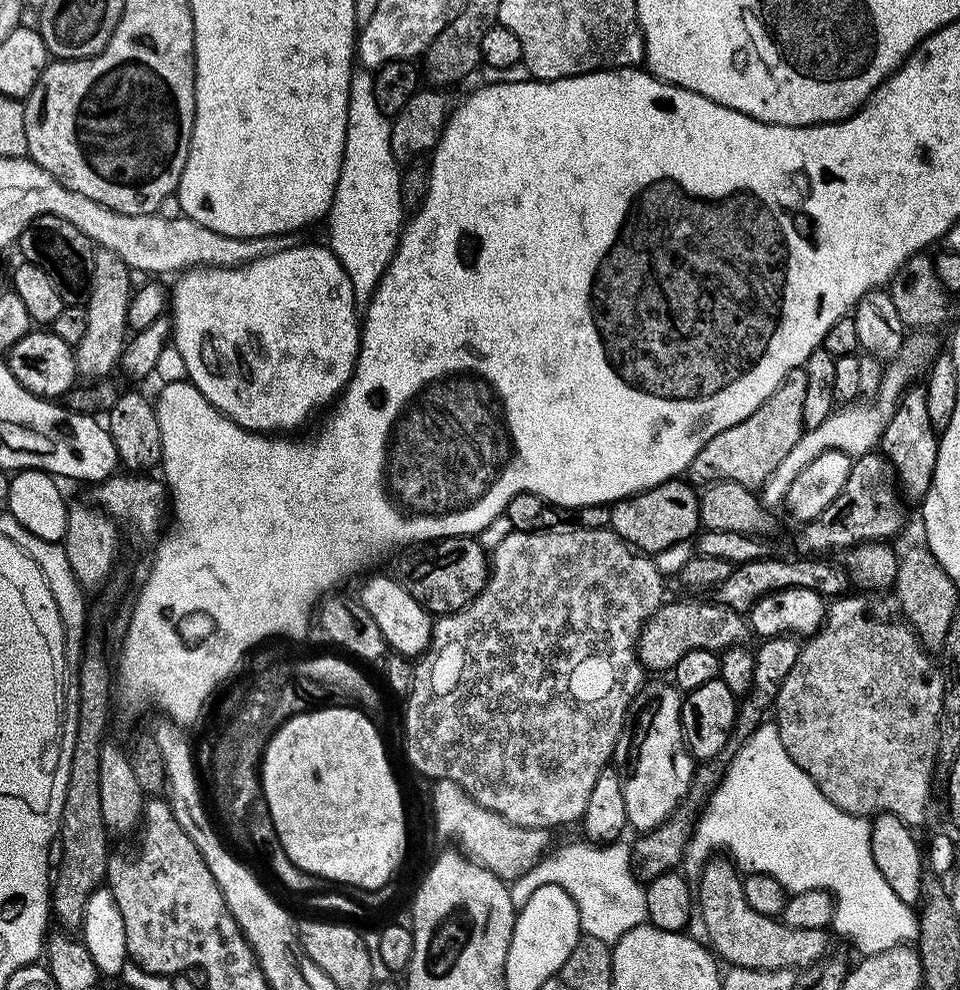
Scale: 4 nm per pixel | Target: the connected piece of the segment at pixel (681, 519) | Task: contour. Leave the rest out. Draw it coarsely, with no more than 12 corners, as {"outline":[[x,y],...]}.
{"outline":[[673,478],[611,505],[610,527],[644,554],[700,528],[700,497]]}

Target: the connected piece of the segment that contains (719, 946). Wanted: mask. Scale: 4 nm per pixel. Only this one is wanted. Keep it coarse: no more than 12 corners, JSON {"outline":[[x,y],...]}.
{"outline":[[735,863],[698,884],[711,951],[729,965],[803,970],[829,955],[825,929],[792,928],[746,900]]}

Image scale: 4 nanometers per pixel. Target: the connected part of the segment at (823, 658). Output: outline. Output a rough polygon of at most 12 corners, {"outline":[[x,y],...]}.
{"outline":[[894,592],[827,605],[778,690],[851,816],[932,812],[943,671]]}

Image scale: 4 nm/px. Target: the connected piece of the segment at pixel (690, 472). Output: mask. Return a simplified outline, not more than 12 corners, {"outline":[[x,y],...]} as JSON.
{"outline":[[806,374],[714,434],[687,470],[696,486],[760,490],[806,431]]}

